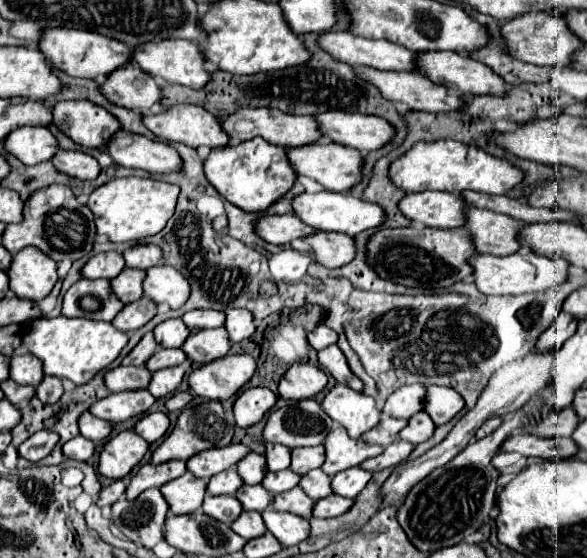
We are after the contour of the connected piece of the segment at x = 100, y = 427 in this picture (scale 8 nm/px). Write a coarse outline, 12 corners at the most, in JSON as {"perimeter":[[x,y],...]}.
{"perimeter":[[84,411],[78,427],[80,435],[102,441],[112,431],[108,421]]}

